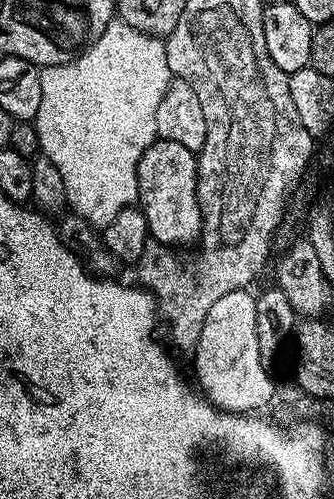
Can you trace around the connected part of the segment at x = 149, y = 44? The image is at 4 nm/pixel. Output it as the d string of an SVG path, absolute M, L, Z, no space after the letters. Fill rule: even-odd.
M114 20L107 24L103 36L95 40L73 62L46 66L41 70L43 100L35 119L40 153L63 176L63 188L68 209L83 216L91 225L103 228L119 216L119 212L138 201L137 169L143 152L158 139L155 112L159 100L167 92L171 75L164 41L144 34L131 24Z

